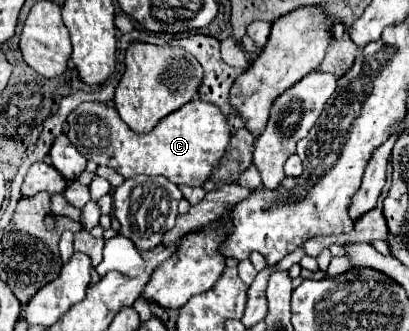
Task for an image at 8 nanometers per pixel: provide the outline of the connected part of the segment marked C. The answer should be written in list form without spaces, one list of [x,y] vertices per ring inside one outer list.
[[[192,99],[182,109],[170,113],[170,117],[164,117],[148,135],[138,135],[132,129],[128,129],[122,119],[118,117],[114,107],[108,107],[106,103],[82,103],[68,115],[68,139],[72,145],[86,157],[92,159],[96,165],[108,165],[116,169],[124,179],[136,177],[136,175],[164,175],[174,185],[190,185],[190,187],[202,187],[212,169],[218,167],[220,159],[224,157],[228,143],[230,143],[230,127],[224,117],[224,113],[208,101]]]

